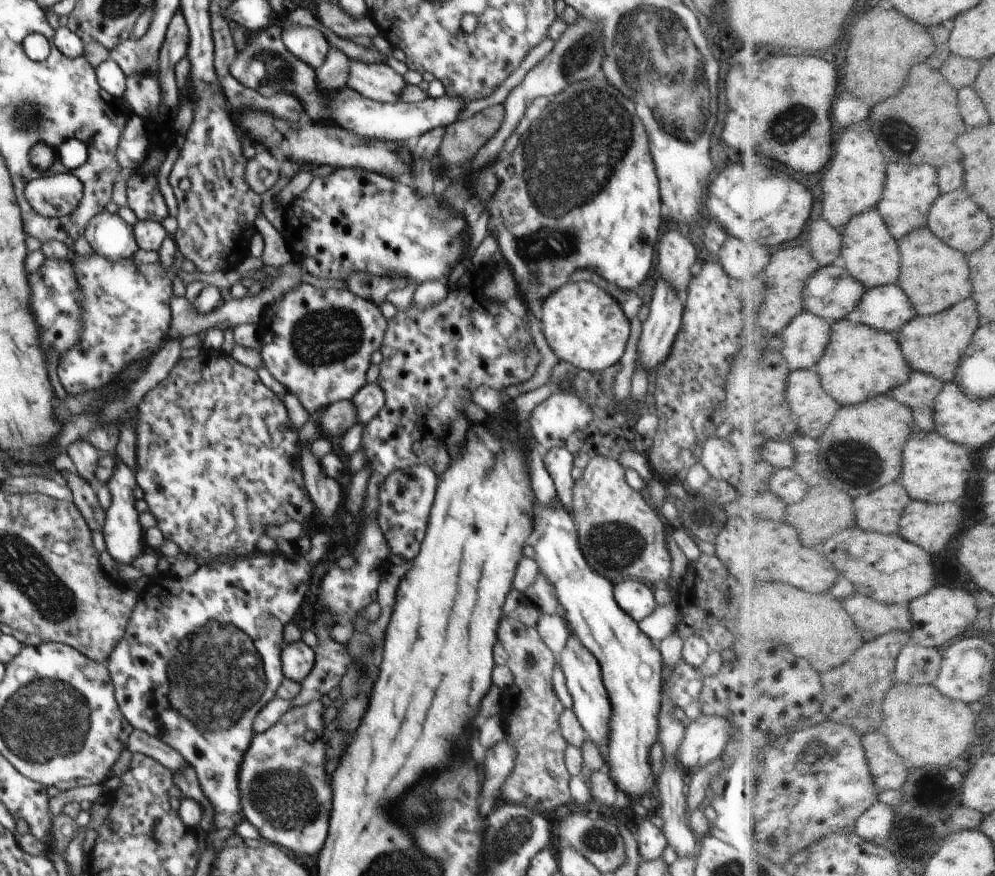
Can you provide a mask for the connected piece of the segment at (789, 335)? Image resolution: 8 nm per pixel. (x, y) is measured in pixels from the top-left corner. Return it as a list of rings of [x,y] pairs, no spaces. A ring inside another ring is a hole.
[[[808,310],[797,316],[783,332],[778,345],[792,370],[812,369],[832,342],[834,323]]]

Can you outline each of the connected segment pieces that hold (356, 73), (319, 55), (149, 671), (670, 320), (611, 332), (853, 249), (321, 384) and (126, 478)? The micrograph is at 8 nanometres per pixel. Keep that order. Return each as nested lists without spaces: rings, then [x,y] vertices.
[[[350,60],[347,86],[364,98],[394,104],[400,101],[400,92],[407,83],[403,76],[385,63],[364,64]]]
[[[285,23],[281,36],[288,51],[310,68],[316,70],[324,64],[330,45],[321,30]]]
[[[319,530],[318,534],[310,536],[310,552],[304,555],[298,554],[294,559],[285,558],[277,551],[273,553],[255,552],[253,555],[244,557],[201,562],[200,566],[186,577],[178,578],[167,574],[150,576],[146,587],[137,598],[138,602],[128,621],[124,636],[118,641],[106,662],[113,682],[115,699],[122,714],[134,729],[143,730],[145,733],[168,743],[168,746],[175,748],[185,758],[186,763],[193,766],[205,797],[208,797],[211,802],[215,818],[213,825],[217,830],[224,827],[236,828],[246,820],[244,810],[242,810],[242,798],[240,798],[240,766],[242,766],[244,754],[250,748],[255,735],[253,724],[256,716],[268,702],[275,698],[276,690],[285,678],[281,662],[281,653],[284,648],[284,628],[295,618],[298,608],[304,604],[305,592],[310,585],[312,567],[322,558],[326,558],[326,552],[330,546],[332,546],[332,538],[329,534],[324,534],[322,530]]]
[[[664,278],[656,280],[652,302],[648,308],[648,319],[642,324],[642,335],[640,336],[640,340],[638,340],[637,366],[646,368],[646,370],[652,370],[652,368],[656,368],[658,364],[664,362],[664,358],[672,350],[672,344],[676,340],[676,334],[680,331],[683,306],[684,302],[682,301],[682,297],[670,288],[670,284]]]
[[[568,282],[541,302],[542,333],[558,360],[592,373],[600,373],[620,361],[630,338],[630,322],[620,304],[602,288],[592,282]]]
[[[876,208],[864,214],[859,214],[847,227],[844,228],[842,263],[863,282],[868,289],[898,284],[903,273],[903,255],[901,244],[892,234],[887,219]]]
[[[302,283],[292,288],[284,298],[268,306],[256,325],[256,336],[262,344],[259,352],[268,372],[284,386],[286,393],[299,399],[308,414],[314,414],[322,406],[350,401],[366,384],[370,358],[382,346],[387,325],[380,308],[366,298],[356,297],[356,294],[346,289],[321,289]]]
[[[117,458],[112,478],[106,484],[111,492],[111,505],[106,511],[102,530],[107,551],[117,563],[131,565],[135,558],[147,551],[146,544],[144,544],[144,530],[138,519],[140,515],[136,506],[138,500],[134,497],[134,488],[138,485],[136,474]]]

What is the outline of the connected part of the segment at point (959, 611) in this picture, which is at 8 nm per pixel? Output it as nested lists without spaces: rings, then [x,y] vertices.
[[[946,586],[934,588],[930,594],[918,598],[910,605],[914,616],[913,639],[926,647],[940,648],[956,636],[966,634],[978,620],[978,598],[966,590],[952,590]]]

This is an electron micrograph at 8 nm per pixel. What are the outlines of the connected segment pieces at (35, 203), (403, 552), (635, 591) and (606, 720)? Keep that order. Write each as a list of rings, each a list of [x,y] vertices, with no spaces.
[[[72,173],[44,174],[26,185],[32,208],[47,217],[64,217],[80,204],[83,184]]]
[[[426,465],[412,466],[407,470],[392,472],[379,489],[378,527],[382,530],[390,553],[405,560],[412,560],[420,552],[426,534],[428,516],[435,500],[437,477]]]
[[[626,579],[613,586],[614,600],[625,614],[636,623],[647,618],[658,604],[654,598],[654,587],[636,579]]]
[[[571,635],[568,638],[564,650],[560,652],[557,658],[560,663],[566,687],[573,701],[572,710],[578,718],[578,722],[592,740],[592,746],[600,752],[603,758],[608,758],[608,742],[610,742],[610,721],[612,718],[612,704],[608,697],[607,691],[602,682],[602,672],[597,659],[590,653],[586,646],[580,644],[576,636]]]

